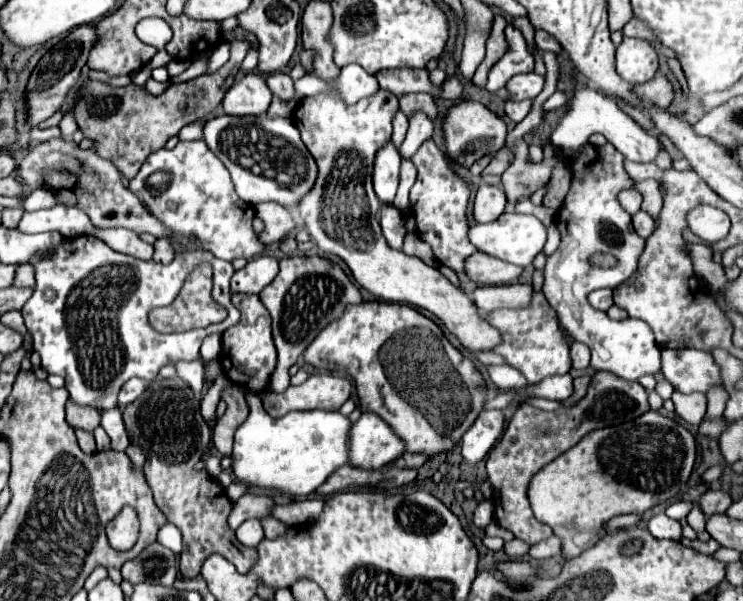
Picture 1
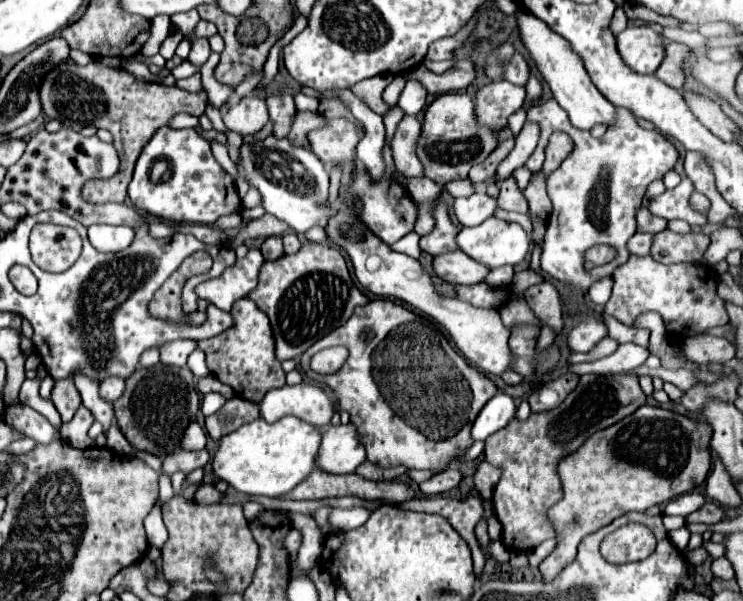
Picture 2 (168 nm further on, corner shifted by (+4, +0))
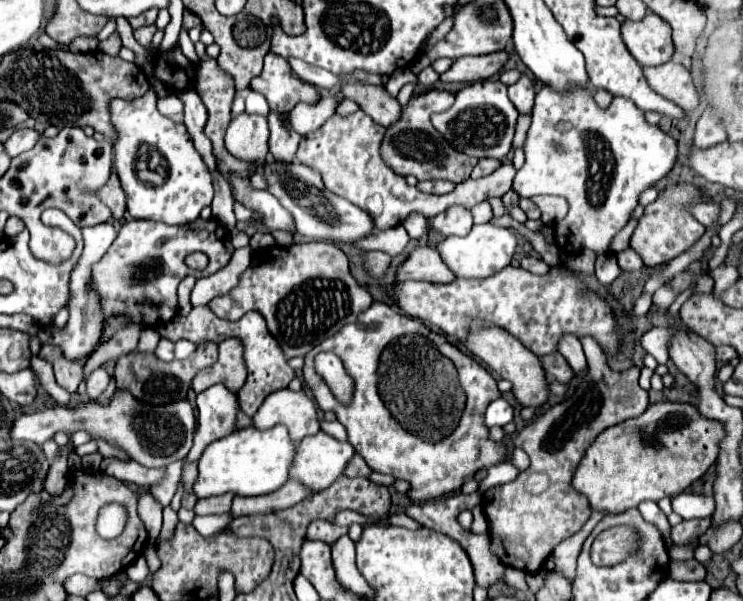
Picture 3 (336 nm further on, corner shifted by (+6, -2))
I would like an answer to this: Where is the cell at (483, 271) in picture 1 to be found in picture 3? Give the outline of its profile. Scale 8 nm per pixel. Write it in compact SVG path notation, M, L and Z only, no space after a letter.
M416 247L406 263L398 269L398 279L418 279L418 281L434 281L434 283L450 283L456 275L442 261L440 253L432 247Z

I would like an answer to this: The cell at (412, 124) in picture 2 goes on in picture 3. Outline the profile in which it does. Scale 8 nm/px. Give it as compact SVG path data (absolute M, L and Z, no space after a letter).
M348 85L342 89L346 97L354 99L362 111L366 111L376 123L390 127L402 117L402 107L400 103L390 97L384 87L376 85Z

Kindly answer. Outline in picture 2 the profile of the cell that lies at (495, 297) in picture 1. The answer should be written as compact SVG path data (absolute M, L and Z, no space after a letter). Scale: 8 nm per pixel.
M544 281L540 285L530 287L524 293L524 297L526 297L530 309L536 313L536 317L540 317L542 323L550 325L550 329L556 335L560 335L564 329L564 319L562 319L558 289L550 281Z

